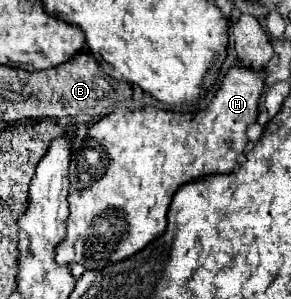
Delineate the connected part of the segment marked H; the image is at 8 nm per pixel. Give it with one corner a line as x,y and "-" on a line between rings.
236,62
234,66
230,66
230,70
226,72
224,80
222,80
222,86
218,88
216,96
212,98
212,102
198,110
198,112
186,112
186,114
180,114
180,112
172,112
172,110
160,110
156,106
146,106
142,110
116,110
108,116
104,116
102,120
94,122
92,126
88,126
86,130
86,136
82,138
80,142
80,148
76,148
76,152
72,154
72,162
70,162
70,194
68,194
68,204
70,204
70,216
66,220
66,238
58,244
56,248
56,262
58,264
84,264
86,268
104,268
104,264
112,264
112,262
118,262
118,260
124,260
132,254
136,254
140,248
144,248
148,242
152,242
154,238
158,238
164,230
166,230
166,212
168,212
168,206
170,206
170,200
174,196
174,192
186,184
186,182
192,182
196,178
202,178
202,176
208,176
208,174
218,174
218,172
232,172
236,162
238,162
238,156
244,152
246,144
248,144
248,138
246,138
246,128
250,124
256,122
258,118
258,100
260,100
260,94
266,86
266,72
264,68
252,68
252,66
242,66
240,62

